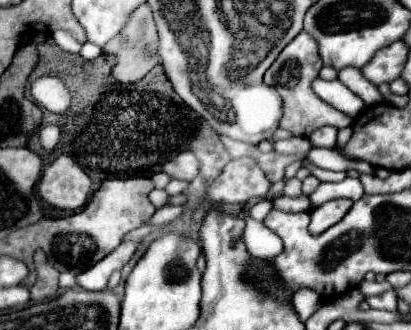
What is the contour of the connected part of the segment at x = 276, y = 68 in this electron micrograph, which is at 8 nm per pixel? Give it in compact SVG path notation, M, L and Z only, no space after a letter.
M300 32L276 58L276 62L266 70L264 82L272 84L280 96L284 98L284 116L280 120L280 128L286 128L294 132L296 136L310 136L310 132L322 128L322 126L333 126L342 129L349 127L354 122L344 112L338 112L330 104L324 104L312 90L312 80L318 76L322 68L322 58L318 54L318 44L308 32Z

